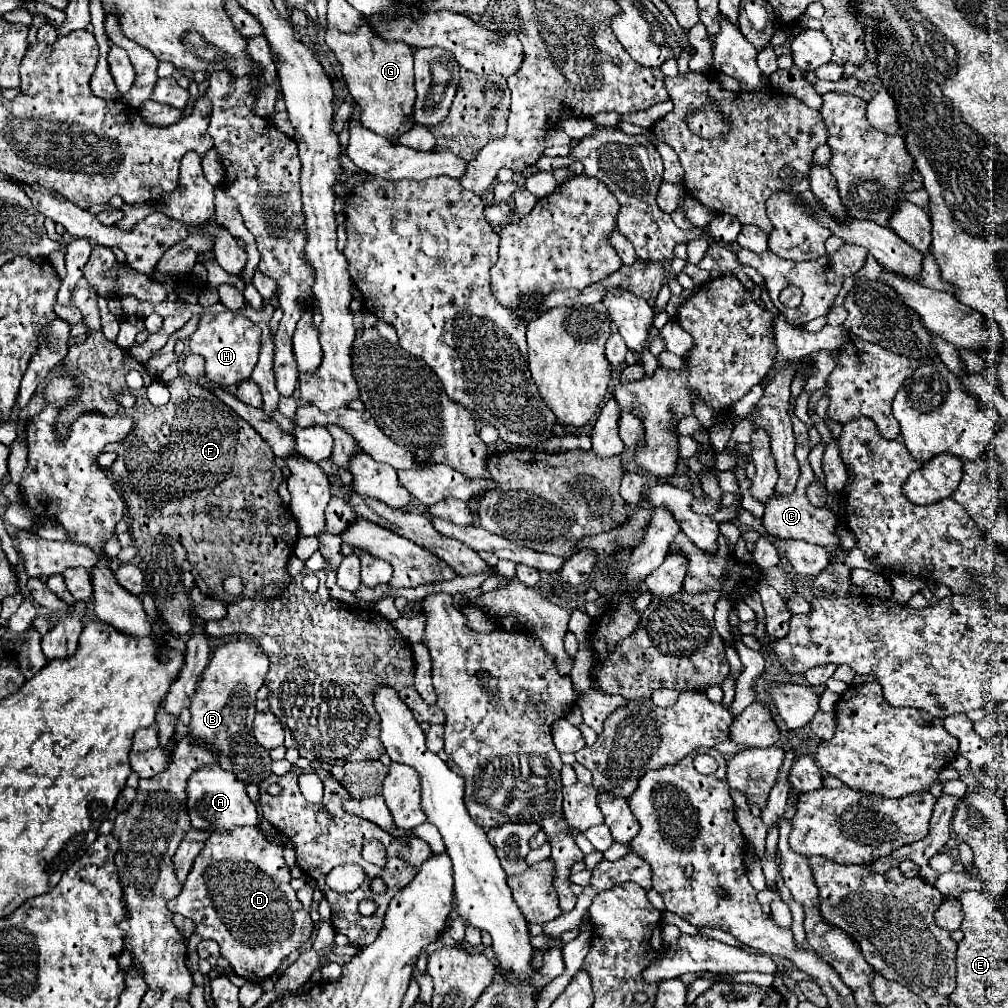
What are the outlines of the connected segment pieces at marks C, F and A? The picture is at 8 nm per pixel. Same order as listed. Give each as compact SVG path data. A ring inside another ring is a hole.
M815 428L809 429L809 441L806 444L796 444L795 456L800 467L800 478L798 480L797 488L793 494L773 494L767 502L765 502L765 516L763 516L763 524L765 528L779 536L779 538L797 538L797 540L805 540L805 542L813 542L813 544L821 544L827 548L835 548L839 546L839 538L835 536L835 526L837 526L837 516L829 510L829 508L815 508L809 504L805 490L813 480L813 470L809 464L809 452L817 443L820 442L821 437Z
M101 330L87 336L83 344L73 344L69 348L69 354L65 358L65 366L69 370L77 372L81 394L69 402L75 404L75 412L63 412L67 416L65 422L59 426L67 426L71 420L69 416L77 416L81 410L97 408L103 414L113 416L129 416L133 418L133 430L127 434L125 440L115 442L111 446L105 446L105 452L115 452L117 460L111 466L113 482L121 490L129 518L131 518L131 536L137 548L137 554L143 562L149 562L151 558L151 544L155 542L157 534L167 534L177 540L187 550L187 558L193 562L193 576L197 588L207 594L213 600L231 604L235 602L231 594L223 590L223 580L227 576L241 576L245 582L243 596L253 598L257 596L257 590L263 590L271 584L287 588L291 578L285 570L287 560L295 548L295 542L299 538L299 530L295 526L295 518L291 518L289 508L283 504L283 500L277 494L277 488L281 484L281 470L273 464L273 450L243 422L241 416L237 416L229 406L219 402L215 394L209 388L199 386L197 382L189 382L183 378L175 378L167 388L171 392L171 400L165 406L153 406L145 390L153 378L141 370L141 376L145 380L141 390L129 390L125 386L125 374L133 368L143 368L143 364L137 364L133 356L125 350L121 350L115 342L109 342ZM121 392L131 392L137 400L133 408L123 408L115 396Z
M219 764L203 766L195 774L191 774L189 784L187 784L187 806L189 806L189 816L191 816L191 826L195 830L219 830L223 834L239 828L239 826L257 826L257 808L249 800L245 792L245 784L239 782L231 772L219 768Z

